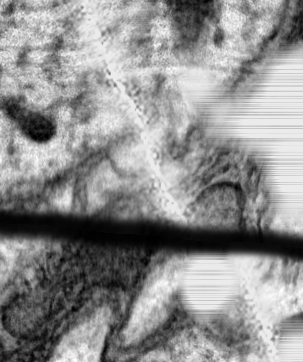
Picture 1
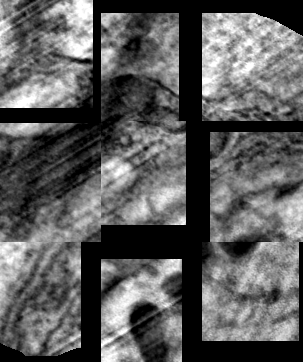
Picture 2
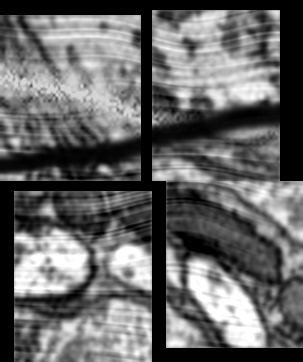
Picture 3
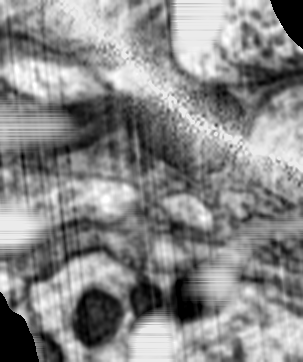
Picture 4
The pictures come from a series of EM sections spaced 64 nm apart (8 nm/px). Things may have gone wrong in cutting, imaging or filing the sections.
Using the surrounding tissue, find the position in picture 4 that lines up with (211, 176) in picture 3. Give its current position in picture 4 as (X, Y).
(79, 208)

